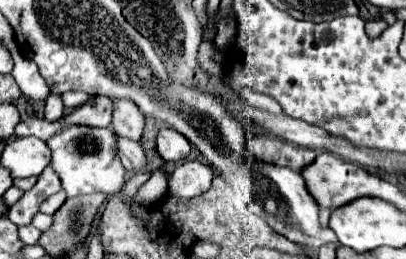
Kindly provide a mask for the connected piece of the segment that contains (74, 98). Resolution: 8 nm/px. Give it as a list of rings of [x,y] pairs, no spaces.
[[[69,91],[61,94],[61,98],[65,107],[76,108],[87,101],[88,95],[80,91]]]

